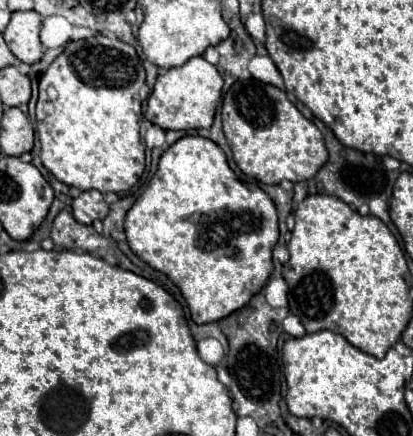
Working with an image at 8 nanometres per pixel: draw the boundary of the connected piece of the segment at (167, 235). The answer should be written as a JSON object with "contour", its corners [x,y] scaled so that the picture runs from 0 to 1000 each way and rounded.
{"contour":[[[443,312],[438,321],[429,321],[419,335],[409,335],[390,367],[385,367],[385,381],[380,381],[380,394],[366,413],[366,422],[356,427],[356,436],[332,454],[332,463],[317,472],[317,482],[308,486],[303,495],[303,537],[308,537],[308,560],[312,569],[341,592],[351,596],[366,615],[404,628],[443,670],[443,683],[453,688],[453,702],[458,702],[458,716],[462,716],[462,729],[472,743],[506,743],[506,739],[525,739],[554,720],[564,720],[569,711],[588,706],[637,656],[642,647],[651,642],[656,624],[661,624],[661,601],[656,601],[656,573],[661,564],[671,560],[676,550],[676,523],[671,523],[671,482],[666,482],[666,468],[656,463],[656,454],[627,431],[622,422],[605,422],[584,415],[564,390],[554,385],[550,376],[550,362],[545,362],[545,349],[521,330],[511,326],[506,317],[492,317],[492,312]]]}

